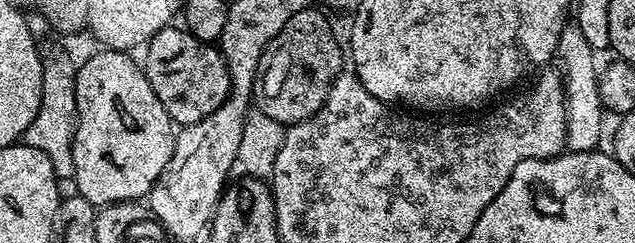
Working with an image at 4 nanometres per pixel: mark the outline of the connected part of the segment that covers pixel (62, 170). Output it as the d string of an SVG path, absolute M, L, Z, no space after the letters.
M55 51L52 57L48 56L43 63L42 70L42 100L41 109L33 119L32 126L23 136L23 143L48 154L53 162L54 173L58 178L73 178L75 162L72 160L75 130L78 124L78 111L75 98L75 74L77 67L70 58L61 51Z

